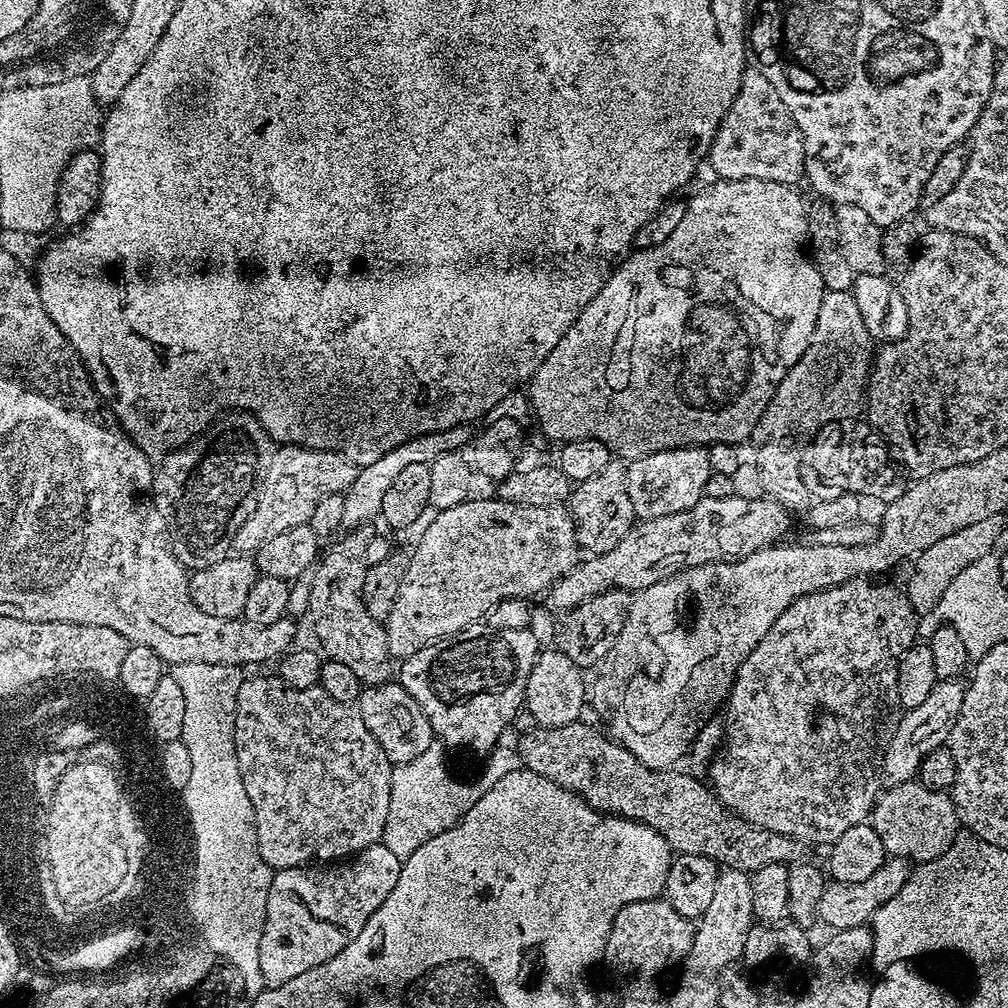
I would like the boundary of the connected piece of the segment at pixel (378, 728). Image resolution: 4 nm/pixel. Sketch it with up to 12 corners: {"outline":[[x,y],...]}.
{"outline":[[399,682],[361,687],[366,730],[394,766],[434,733]]}

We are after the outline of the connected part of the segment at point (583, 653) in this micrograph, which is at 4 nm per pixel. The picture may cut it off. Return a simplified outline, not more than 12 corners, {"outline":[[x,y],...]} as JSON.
{"outline":[[611,589],[567,609],[557,651],[582,670],[611,655],[630,596]]}

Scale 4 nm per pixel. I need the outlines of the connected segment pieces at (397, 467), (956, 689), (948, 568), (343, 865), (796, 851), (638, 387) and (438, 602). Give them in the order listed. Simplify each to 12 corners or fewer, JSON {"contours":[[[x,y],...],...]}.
{"contours":[[[462,424],[394,446],[360,468],[343,493],[341,529],[371,525],[386,489],[414,462],[459,452]],[[937,679],[903,713],[882,753],[889,781],[911,780],[945,747],[965,685]],[[1005,515],[971,523],[916,554],[906,585],[931,611],[953,577],[993,553]],[[383,842],[271,873],[260,980],[346,950],[398,883]],[[579,719],[518,755],[597,813],[749,874],[801,841],[728,811],[705,781],[647,768]],[[713,179],[526,388],[625,461],[747,441],[825,294],[795,187]],[[563,507],[436,512],[383,621],[388,655],[551,589],[578,563]]]}

